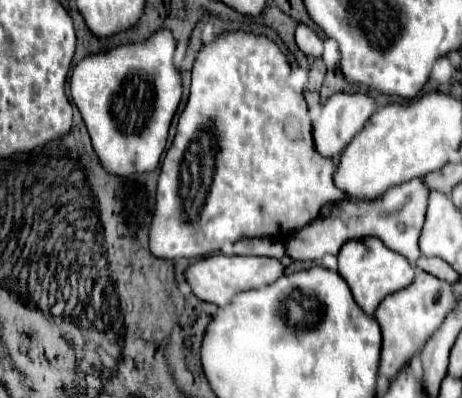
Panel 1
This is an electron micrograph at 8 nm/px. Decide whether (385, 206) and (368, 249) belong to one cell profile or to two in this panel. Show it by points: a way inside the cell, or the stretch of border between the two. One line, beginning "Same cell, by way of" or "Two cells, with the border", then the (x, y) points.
Two cells, with the border (338, 255), (340, 249), (348, 241), (377, 237), (386, 247), (400, 255), (404, 255), (414, 265)

